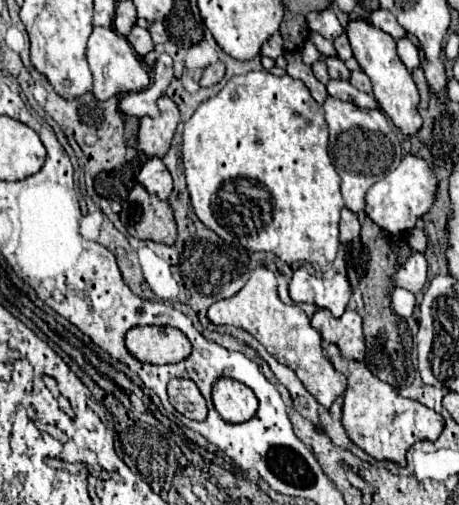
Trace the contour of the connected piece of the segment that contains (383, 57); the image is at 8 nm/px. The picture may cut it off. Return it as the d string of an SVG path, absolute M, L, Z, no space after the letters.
M350 19L346 25L346 35L350 39L354 59L362 67L362 71L370 77L372 87L374 87L374 97L380 103L380 109L392 119L392 123L404 133L404 135L414 135L420 125L422 117L418 115L418 89L412 81L412 73L406 69L406 65L400 61L396 53L396 41L382 29L376 29L370 21L364 19Z

